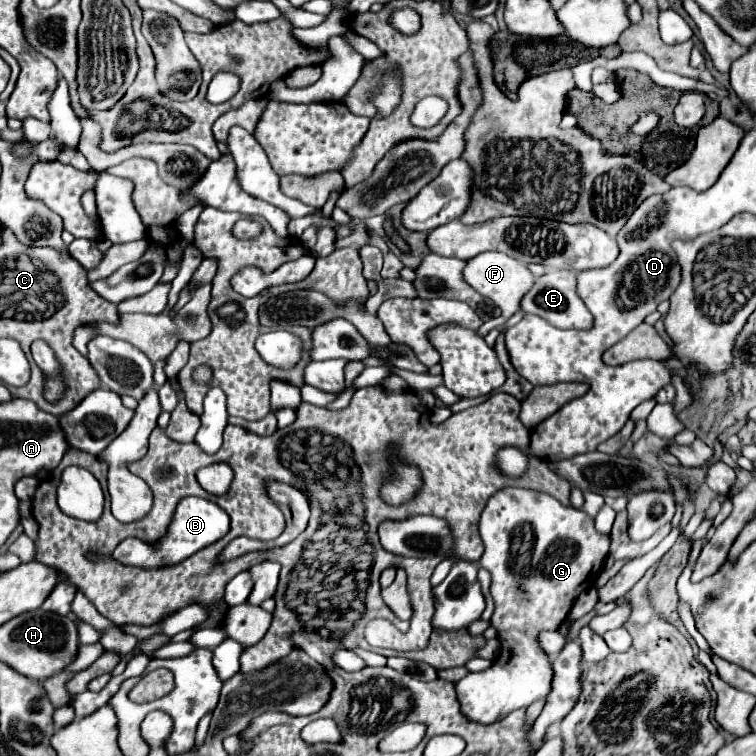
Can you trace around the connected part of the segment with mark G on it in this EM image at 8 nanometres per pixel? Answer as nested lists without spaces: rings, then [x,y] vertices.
[[[505,489],[493,495],[479,521],[479,533],[485,545],[485,553],[479,559],[479,565],[491,573],[491,597],[495,601],[495,611],[491,617],[491,627],[497,629],[501,653],[493,667],[465,675],[455,683],[457,697],[461,703],[461,711],[465,717],[479,723],[493,723],[503,719],[507,713],[529,707],[537,699],[547,699],[553,683],[553,663],[551,657],[539,645],[539,633],[543,631],[559,631],[559,625],[565,621],[573,601],[581,593],[581,585],[591,577],[591,585],[599,571],[603,569],[603,561],[609,555],[609,537],[601,535],[593,527],[593,519],[583,511],[561,505],[551,495],[543,495],[529,489]]]

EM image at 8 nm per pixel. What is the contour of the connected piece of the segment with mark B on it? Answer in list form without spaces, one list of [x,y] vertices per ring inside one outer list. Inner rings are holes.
[[[185,497],[179,501],[177,511],[173,515],[173,521],[167,527],[167,533],[159,537],[155,543],[147,543],[141,539],[125,539],[113,553],[113,557],[123,565],[133,565],[141,569],[163,569],[173,567],[185,559],[189,559],[193,553],[213,545],[221,537],[225,537],[229,531],[229,515],[213,501],[207,501],[203,497]]]

